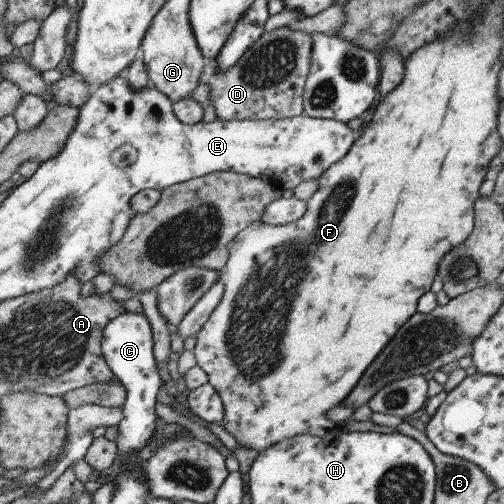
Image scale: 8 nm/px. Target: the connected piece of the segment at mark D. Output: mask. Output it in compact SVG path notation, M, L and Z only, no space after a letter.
M289 25L262 33L241 58L223 73L214 75L209 83L209 98L213 102L217 119L224 121L279 120L303 114L302 92L310 65L313 36L303 31L294 31Z

